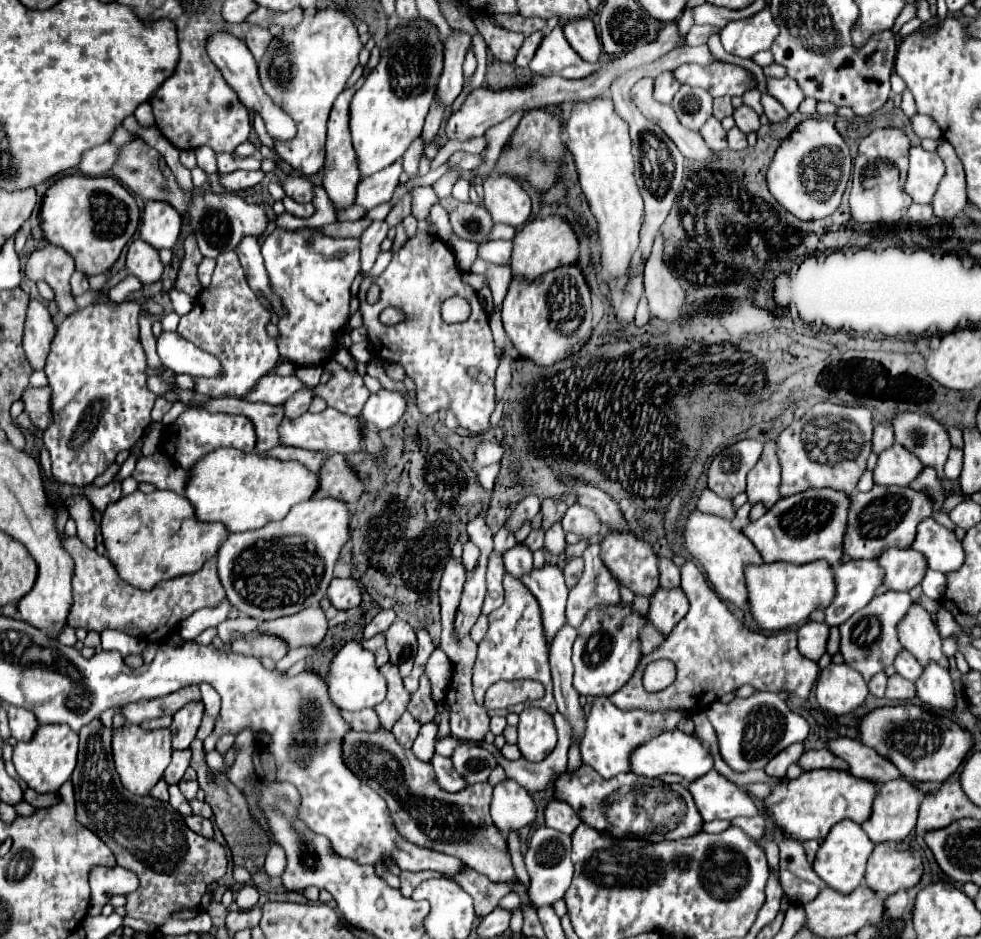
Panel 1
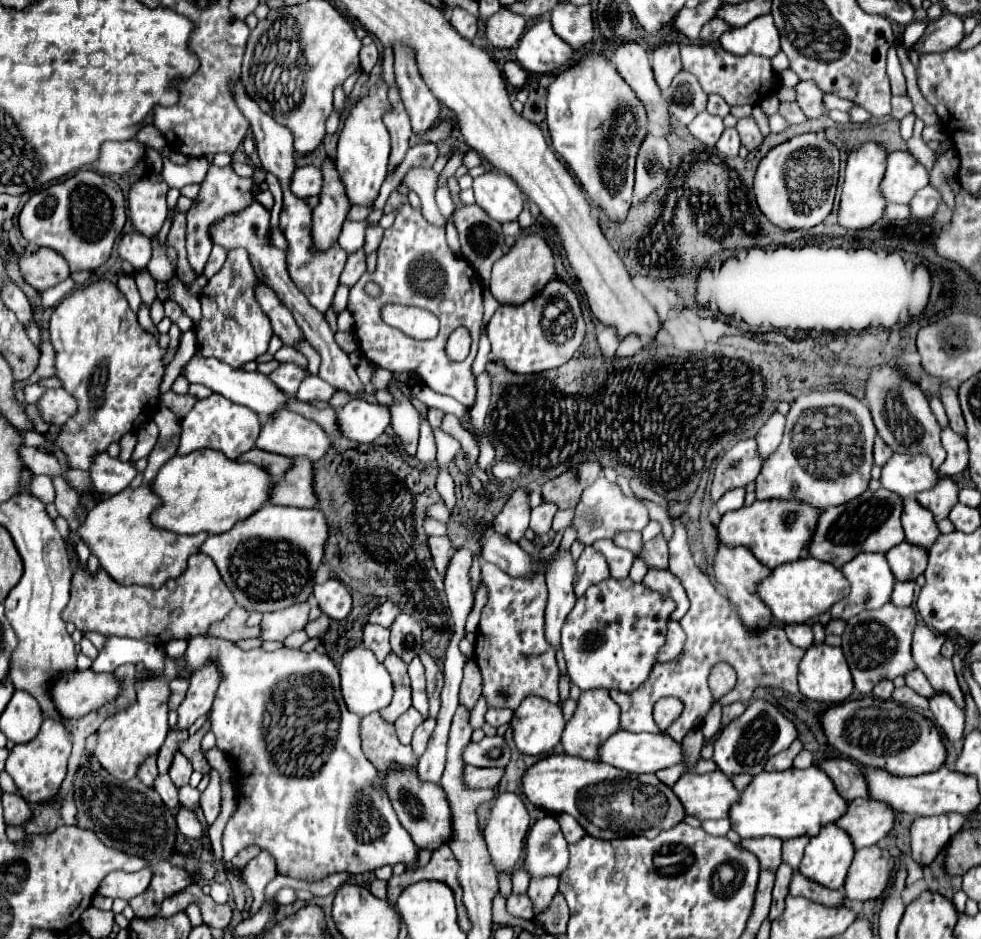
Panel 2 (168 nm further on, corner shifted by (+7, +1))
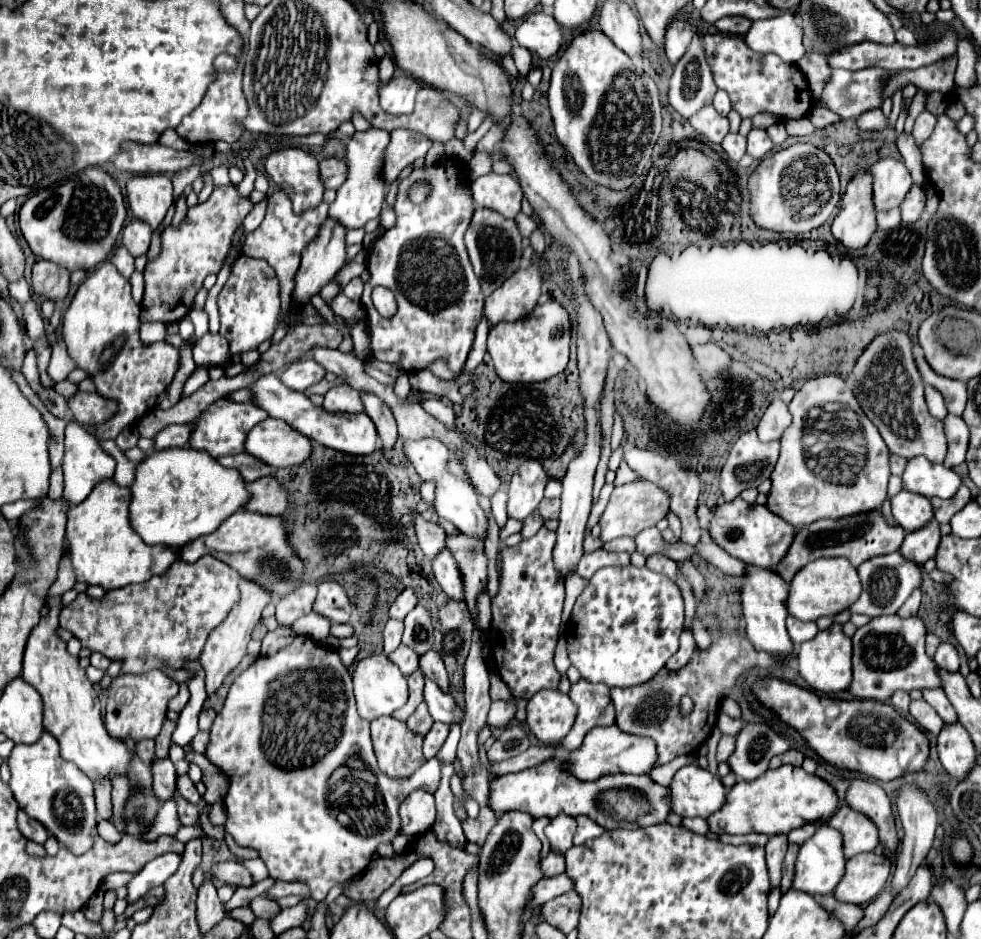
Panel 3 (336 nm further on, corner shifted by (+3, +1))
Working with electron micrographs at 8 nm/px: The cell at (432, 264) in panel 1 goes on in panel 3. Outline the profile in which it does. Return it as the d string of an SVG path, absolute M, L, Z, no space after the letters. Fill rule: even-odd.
M446 157L440 163L434 163L430 167L420 167L410 173L410 177L402 179L398 185L398 195L394 203L396 211L396 225L388 229L384 235L376 239L368 253L368 271L370 281L364 285L362 293L362 305L366 309L366 317L370 323L370 341L372 341L372 355L378 361L386 363L398 363L402 369L428 369L436 359L448 361L448 367L454 373L460 373L466 357L474 343L476 325L482 319L484 309L484 293L480 289L480 281L472 271L472 263L466 253L464 245L464 233L470 225L472 213L474 213L474 199L472 191L462 185L466 181L466 173L460 165L460 161ZM428 179L432 183L432 195L422 205L410 203L406 191L412 185L412 181ZM374 287L388 287L398 301L398 311L392 319L384 319L376 307L372 305L370 293Z

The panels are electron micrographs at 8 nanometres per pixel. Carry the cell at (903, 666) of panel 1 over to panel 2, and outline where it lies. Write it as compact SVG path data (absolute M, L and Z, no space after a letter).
M912 669L912 673L906 673L904 679L906 679L908 687L912 687L916 693L920 693L924 697L930 697L934 693L932 685L928 683L928 679L924 677L924 673L920 669Z

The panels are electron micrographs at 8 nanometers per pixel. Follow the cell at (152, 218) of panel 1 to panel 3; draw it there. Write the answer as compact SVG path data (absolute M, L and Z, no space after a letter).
M136 175L126 183L128 205L136 219L156 229L166 217L174 197L168 175Z

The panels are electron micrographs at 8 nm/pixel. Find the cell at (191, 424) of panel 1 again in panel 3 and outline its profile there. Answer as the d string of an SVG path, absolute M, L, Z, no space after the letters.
M220 399L212 403L198 419L196 429L190 437L190 447L198 451L206 451L212 457L222 457L222 455L236 455L244 451L244 441L250 429L258 423L262 423L268 415L264 413L262 407L252 405L252 403L236 403L236 401L226 401Z

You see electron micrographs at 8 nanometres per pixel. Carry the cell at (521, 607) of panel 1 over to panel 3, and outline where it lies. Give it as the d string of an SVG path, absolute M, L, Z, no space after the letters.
M542 527L534 537L522 539L518 545L502 549L502 573L500 573L500 591L492 601L492 655L498 667L498 673L514 693L514 697L530 699L540 689L558 689L560 675L554 667L554 647L558 641L560 615L564 605L564 581L552 565L552 551L556 545L556 533Z

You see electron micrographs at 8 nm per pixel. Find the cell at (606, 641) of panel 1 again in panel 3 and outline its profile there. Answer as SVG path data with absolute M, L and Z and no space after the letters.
M626 565L626 567L604 567L604 569L600 569L588 581L588 587L576 599L576 605L572 609L572 617L570 617L570 623L568 623L568 631L566 631L566 637L568 637L568 655L570 655L572 665L580 671L580 675L584 679L588 679L592 683L604 683L608 687L632 687L632 685L640 685L640 683L652 679L666 665L666 661L678 649L678 637L680 637L682 629L684 629L684 599L682 599L680 587L674 581L668 581L668 577L664 577L660 573L652 573L648 567L640 567L640 569L634 567L634 565Z

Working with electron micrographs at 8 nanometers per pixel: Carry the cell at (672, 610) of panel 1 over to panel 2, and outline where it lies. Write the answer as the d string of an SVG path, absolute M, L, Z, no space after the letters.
M648 569L648 573L646 573L646 577L644 577L642 583L648 585L648 589L658 591L660 595L664 595L664 597L668 597L668 599L672 599L676 603L676 609L672 611L672 619L680 621L686 615L686 611L690 607L688 595L686 595L684 587L680 585L680 579L674 577L670 571Z

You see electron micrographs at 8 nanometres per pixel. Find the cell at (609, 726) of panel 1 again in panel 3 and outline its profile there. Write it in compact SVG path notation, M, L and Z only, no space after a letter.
M580 679L578 683L572 683L570 699L578 705L578 715L570 733L562 741L566 751L578 749L584 735L592 727L614 725L614 705L610 699L610 689L606 685L594 685L586 679Z

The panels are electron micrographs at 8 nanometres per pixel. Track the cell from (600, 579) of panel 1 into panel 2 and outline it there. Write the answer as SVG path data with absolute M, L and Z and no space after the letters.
M592 545L584 547L580 559L576 561L574 593L580 597L590 585L596 585L596 581L604 581L608 577L610 577L610 571L604 555L598 553Z

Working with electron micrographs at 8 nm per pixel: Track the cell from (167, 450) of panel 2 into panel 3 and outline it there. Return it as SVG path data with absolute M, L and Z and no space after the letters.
M198 367L198 369L192 373L192 377L186 381L182 397L188 397L188 395L194 393L196 389L200 389L208 379L210 379L210 377L208 377L208 369L206 369L206 367Z

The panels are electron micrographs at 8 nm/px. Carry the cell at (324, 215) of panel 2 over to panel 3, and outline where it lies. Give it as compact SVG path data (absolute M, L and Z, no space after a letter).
M326 219L326 223L322 225L322 229L320 229L316 241L312 241L312 245L308 245L308 247L304 249L304 253L302 253L302 263L300 263L300 269L298 269L298 273L296 273L296 289L292 291L290 309L288 309L288 313L284 315L284 321L286 321L290 327L294 327L294 325L300 321L300 317L302 317L300 313L302 313L304 305L308 305L310 299L312 299L314 295L318 295L320 289L322 289L324 285L328 285L328 283L334 279L334 275L340 271L344 259L346 259L346 233L344 233L344 229L342 229L336 221Z

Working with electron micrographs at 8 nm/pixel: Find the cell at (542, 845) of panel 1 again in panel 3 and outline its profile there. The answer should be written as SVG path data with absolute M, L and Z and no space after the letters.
M564 813L554 817L550 821L550 825L546 827L546 835L550 839L550 847L554 851L562 851L562 853L572 847L574 833L576 833L576 819L568 817Z

